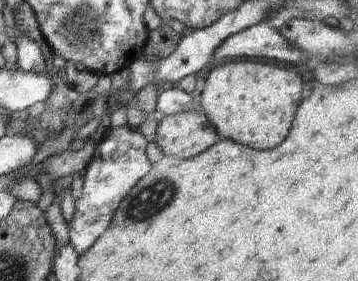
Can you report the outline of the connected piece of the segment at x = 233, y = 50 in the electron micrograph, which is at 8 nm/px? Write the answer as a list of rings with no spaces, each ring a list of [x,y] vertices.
[[[266,22],[260,23],[234,36],[228,37],[215,50],[211,62],[223,63],[229,58],[267,58],[277,62],[287,62],[289,66],[307,64],[307,60],[287,40],[284,40],[278,30],[270,28]]]

